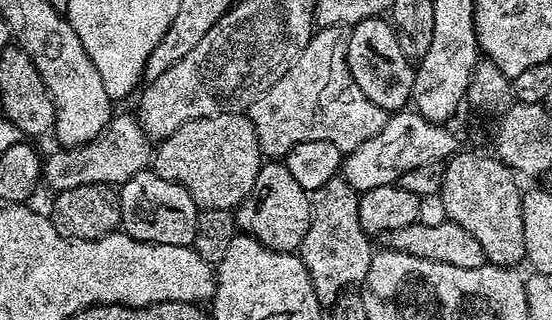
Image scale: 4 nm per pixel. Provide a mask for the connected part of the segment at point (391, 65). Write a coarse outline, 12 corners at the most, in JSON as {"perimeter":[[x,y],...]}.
{"perimeter":[[384,16],[349,29],[347,67],[386,111],[413,99],[414,62]]}

